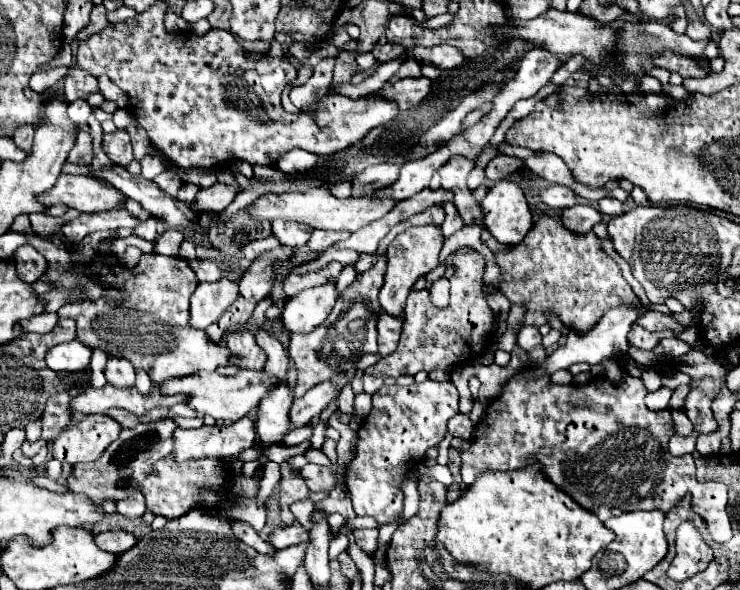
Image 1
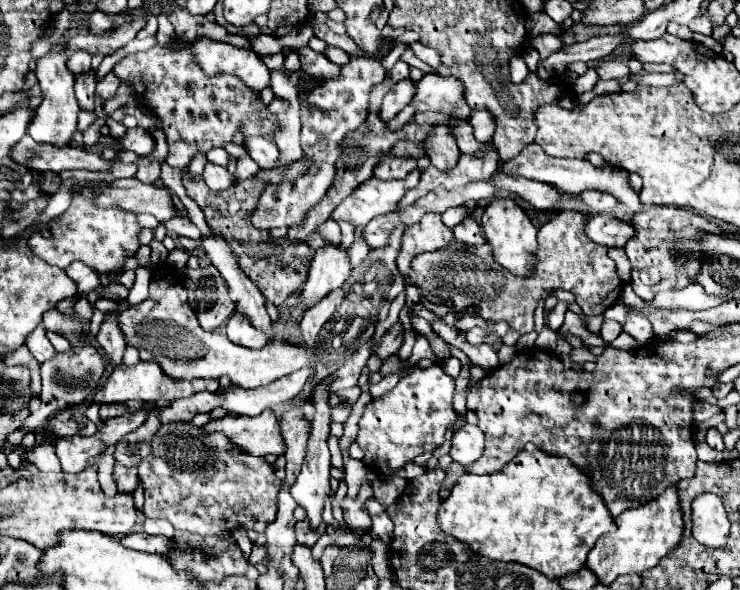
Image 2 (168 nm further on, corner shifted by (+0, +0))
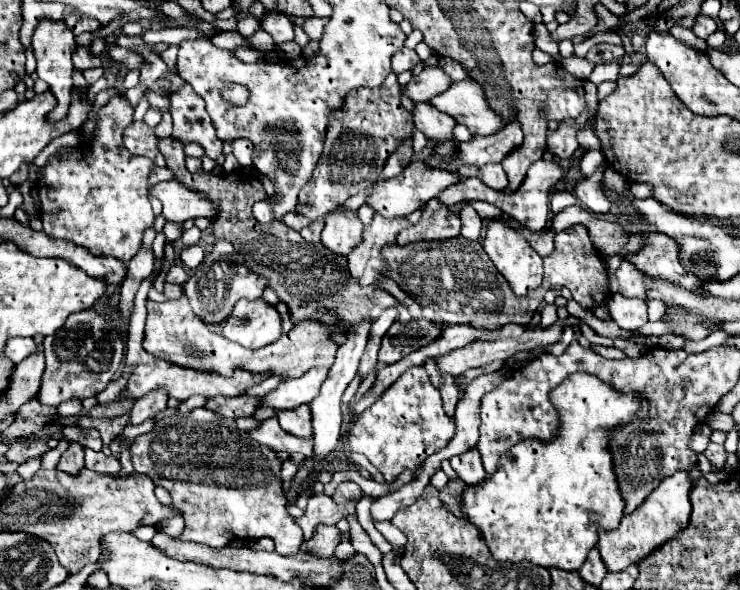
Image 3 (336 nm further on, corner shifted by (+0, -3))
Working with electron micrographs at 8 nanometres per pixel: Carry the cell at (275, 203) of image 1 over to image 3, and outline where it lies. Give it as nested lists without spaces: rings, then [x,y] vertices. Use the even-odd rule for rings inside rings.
[[[412,161],[404,173],[400,173],[394,179],[386,181],[376,181],[366,197],[366,205],[374,209],[374,213],[382,215],[384,219],[396,219],[396,217],[406,217],[408,213],[420,209],[424,203],[428,203],[432,197],[436,197],[444,187],[452,185],[458,181],[458,175],[452,175],[448,171],[436,171],[428,169],[424,161]]]

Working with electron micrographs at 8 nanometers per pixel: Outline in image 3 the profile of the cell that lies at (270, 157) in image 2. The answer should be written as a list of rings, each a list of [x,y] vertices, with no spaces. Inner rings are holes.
[[[236,139],[234,141],[234,155],[236,155],[236,159],[238,159],[238,163],[242,165],[242,167],[252,167],[252,151],[254,151],[254,145],[252,145],[252,141],[250,139]]]

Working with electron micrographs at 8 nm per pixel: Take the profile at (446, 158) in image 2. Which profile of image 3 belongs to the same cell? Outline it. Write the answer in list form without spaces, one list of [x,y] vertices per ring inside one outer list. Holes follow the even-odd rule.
[[[428,103],[416,105],[414,123],[416,123],[416,129],[420,129],[426,135],[426,139],[436,145],[444,141],[454,141],[456,121],[450,115],[444,115],[442,111],[428,107]]]

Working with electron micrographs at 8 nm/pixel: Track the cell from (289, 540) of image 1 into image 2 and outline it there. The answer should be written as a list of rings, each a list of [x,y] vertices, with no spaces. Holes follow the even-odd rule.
[[[300,520],[300,522],[296,524],[296,540],[298,540],[300,544],[310,546],[310,548],[316,544],[316,540],[318,540],[318,538],[320,538],[324,532],[326,532],[324,524],[320,526],[320,532],[312,532],[312,530],[310,530],[308,520]]]

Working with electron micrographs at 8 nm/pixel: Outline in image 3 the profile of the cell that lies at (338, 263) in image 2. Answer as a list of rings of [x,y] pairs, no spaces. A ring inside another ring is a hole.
[[[334,213],[326,219],[326,227],[322,231],[322,245],[336,255],[348,255],[360,245],[362,231],[364,227],[356,213]]]

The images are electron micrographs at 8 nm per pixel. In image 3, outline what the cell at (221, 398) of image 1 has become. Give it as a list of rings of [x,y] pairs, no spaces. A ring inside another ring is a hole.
[[[314,367],[298,379],[282,381],[274,391],[270,391],[268,395],[262,397],[260,407],[284,411],[284,409],[296,409],[298,405],[310,403],[312,395],[316,395],[316,391],[320,391],[320,383],[324,381],[326,373],[328,373],[326,367]]]

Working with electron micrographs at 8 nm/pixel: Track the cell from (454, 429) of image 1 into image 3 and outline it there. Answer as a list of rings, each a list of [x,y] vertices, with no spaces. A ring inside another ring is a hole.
[[[478,447],[468,449],[462,455],[454,455],[450,459],[452,469],[456,471],[456,475],[466,483],[466,485],[476,485],[480,481],[486,479],[484,467],[482,467],[482,459],[480,459],[480,451]]]

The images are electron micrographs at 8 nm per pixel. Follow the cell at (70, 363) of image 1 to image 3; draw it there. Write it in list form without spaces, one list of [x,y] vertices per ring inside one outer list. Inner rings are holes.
[[[12,337],[12,339],[8,339],[6,355],[8,355],[14,363],[20,363],[24,357],[36,353],[38,349],[40,349],[40,345],[38,345],[32,337]]]

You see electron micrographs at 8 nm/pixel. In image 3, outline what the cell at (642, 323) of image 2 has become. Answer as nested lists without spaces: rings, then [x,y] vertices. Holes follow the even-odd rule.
[[[612,299],[608,303],[612,319],[628,331],[638,331],[648,323],[646,303],[640,299]]]

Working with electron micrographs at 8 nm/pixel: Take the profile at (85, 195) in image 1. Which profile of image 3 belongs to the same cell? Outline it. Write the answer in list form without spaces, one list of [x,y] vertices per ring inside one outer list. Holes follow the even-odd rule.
[[[168,181],[168,183],[158,183],[150,187],[150,195],[158,197],[164,205],[162,217],[168,223],[184,223],[186,219],[194,217],[214,217],[216,209],[208,199],[196,195],[188,187],[180,185],[178,181]]]

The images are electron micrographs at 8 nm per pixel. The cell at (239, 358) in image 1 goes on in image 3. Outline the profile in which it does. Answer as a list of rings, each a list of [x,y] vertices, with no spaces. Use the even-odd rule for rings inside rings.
[[[240,299],[226,319],[222,335],[248,349],[260,349],[280,337],[280,315],[262,299]]]

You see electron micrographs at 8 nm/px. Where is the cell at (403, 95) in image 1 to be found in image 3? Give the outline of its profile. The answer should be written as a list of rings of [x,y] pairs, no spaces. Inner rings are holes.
[[[472,79],[452,83],[446,91],[432,97],[430,105],[454,117],[456,123],[466,125],[472,135],[492,135],[506,125],[506,121],[486,105],[484,91],[480,91],[480,85]]]

